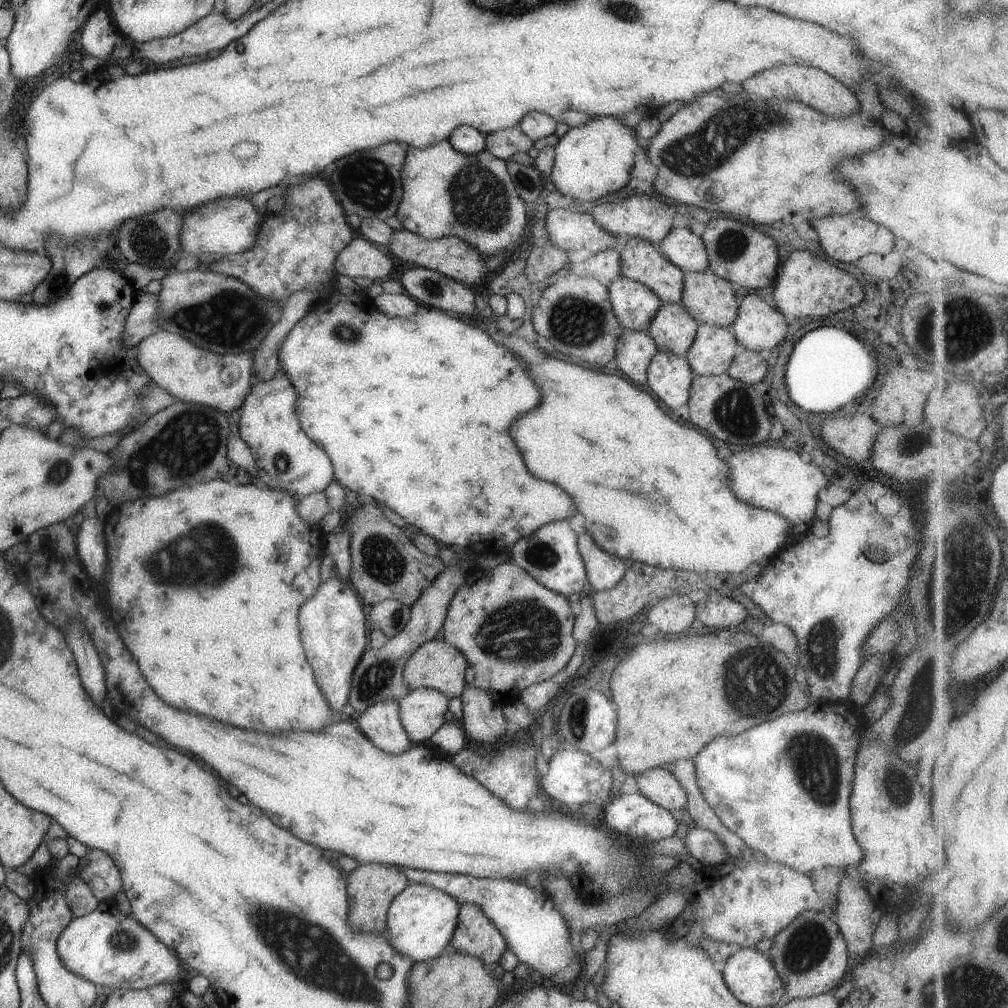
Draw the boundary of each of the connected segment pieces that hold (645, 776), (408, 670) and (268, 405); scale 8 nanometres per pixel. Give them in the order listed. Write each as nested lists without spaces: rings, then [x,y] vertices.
[[[664,767],[642,770],[634,776],[637,793],[665,810],[685,809],[686,792]]]
[[[431,639],[425,641],[405,661],[402,677],[407,683],[408,690],[423,687],[438,690],[449,700],[460,696],[466,687],[464,672],[466,669],[465,657],[452,644],[443,640]]]
[[[279,368],[268,381],[259,381],[253,374],[252,387],[240,406],[238,434],[250,448],[262,486],[287,491],[297,497],[321,493],[334,478],[330,458],[325,451],[311,442],[299,426],[293,403],[296,391]]]

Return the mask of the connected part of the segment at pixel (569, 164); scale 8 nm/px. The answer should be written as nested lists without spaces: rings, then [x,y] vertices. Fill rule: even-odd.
[[[593,117],[580,127],[569,127],[569,130],[554,145],[553,166],[547,174],[556,190],[570,202],[580,200],[591,202],[625,186],[629,180],[630,168],[633,166],[634,152],[637,152],[640,140],[634,136],[633,129],[626,127],[617,117]]]

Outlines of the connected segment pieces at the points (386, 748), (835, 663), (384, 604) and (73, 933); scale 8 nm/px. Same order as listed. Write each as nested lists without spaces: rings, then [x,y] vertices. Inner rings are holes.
[[[398,701],[377,703],[358,717],[355,725],[379,751],[398,755],[412,745],[399,720]]]
[[[861,482],[861,486],[857,486],[853,490],[853,494],[843,503],[837,505],[831,509],[830,517],[826,521],[828,526],[828,533],[824,537],[817,538],[811,533],[802,535],[791,542],[782,551],[778,552],[778,555],[767,562],[764,569],[756,576],[751,582],[745,582],[739,586],[739,592],[749,596],[755,605],[758,606],[766,616],[768,616],[773,622],[779,622],[785,626],[789,626],[797,638],[798,657],[797,662],[799,665],[805,668],[807,694],[809,697],[818,699],[820,702],[839,702],[839,700],[847,699],[849,694],[849,684],[853,675],[857,672],[860,667],[865,654],[862,650],[862,644],[864,638],[867,638],[869,631],[887,614],[889,614],[895,606],[899,607],[897,600],[905,598],[907,590],[903,592],[903,588],[907,586],[909,580],[909,568],[911,568],[911,560],[915,558],[917,554],[917,548],[921,548],[917,544],[917,540],[911,540],[911,510],[907,504],[903,504],[895,492],[891,492],[889,488],[881,486],[877,482]]]
[[[385,599],[366,609],[366,624],[380,630],[387,638],[395,636],[407,624],[410,606],[401,601]]]
[[[99,901],[89,914],[73,917],[65,925],[56,940],[56,953],[69,972],[110,989],[142,989],[159,983],[179,988],[187,972],[173,950],[107,901]]]

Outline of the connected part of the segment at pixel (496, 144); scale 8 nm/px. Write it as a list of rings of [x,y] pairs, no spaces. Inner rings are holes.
[[[517,126],[499,129],[484,135],[485,149],[493,156],[507,160],[515,152],[525,152],[532,146],[532,140]]]

